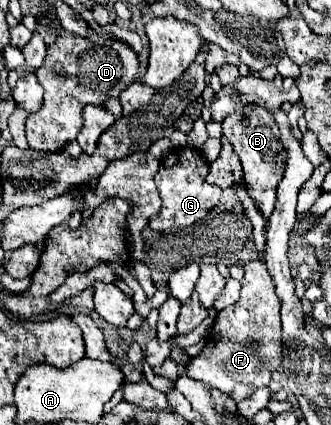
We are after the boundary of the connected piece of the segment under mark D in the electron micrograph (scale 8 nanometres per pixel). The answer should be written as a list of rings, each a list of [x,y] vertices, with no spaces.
[[[87,27],[87,35],[75,35],[65,29],[59,31],[55,43],[47,47],[47,57],[43,65],[35,71],[39,83],[45,89],[43,105],[39,111],[31,113],[27,117],[27,143],[31,149],[43,149],[43,151],[59,151],[63,149],[69,141],[76,139],[83,127],[82,109],[83,105],[105,105],[105,101],[119,97],[139,75],[139,59],[137,53],[123,41],[99,35],[95,29]]]

